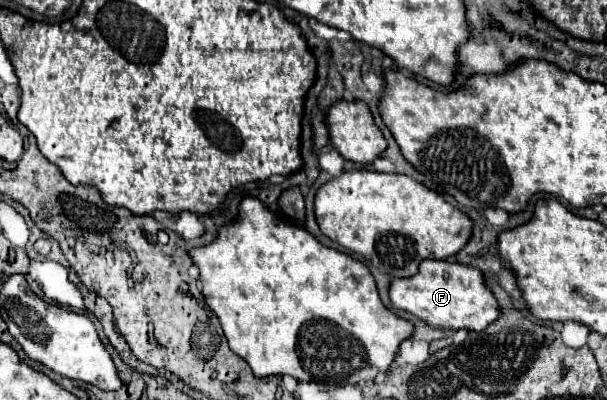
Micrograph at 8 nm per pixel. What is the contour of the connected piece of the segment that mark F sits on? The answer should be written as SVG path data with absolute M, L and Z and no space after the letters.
M425 259L421 261L417 275L391 281L389 295L397 309L409 311L437 329L469 329L479 333L501 315L495 295L485 285L483 271L457 261Z

